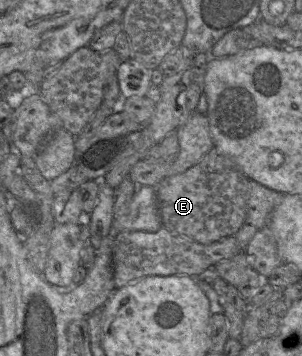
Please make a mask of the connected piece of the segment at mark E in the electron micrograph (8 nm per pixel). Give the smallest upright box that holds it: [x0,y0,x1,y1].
[156,147,249,244]

